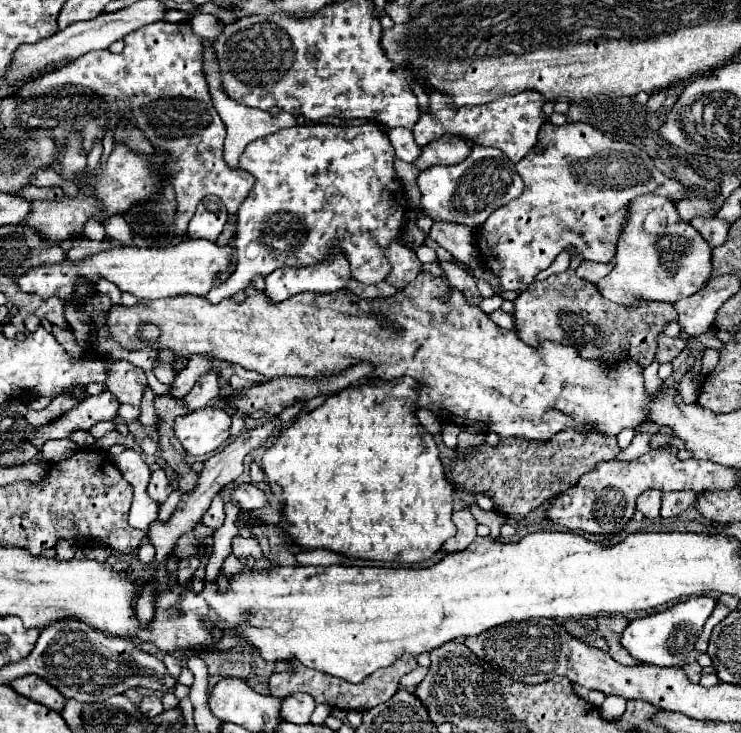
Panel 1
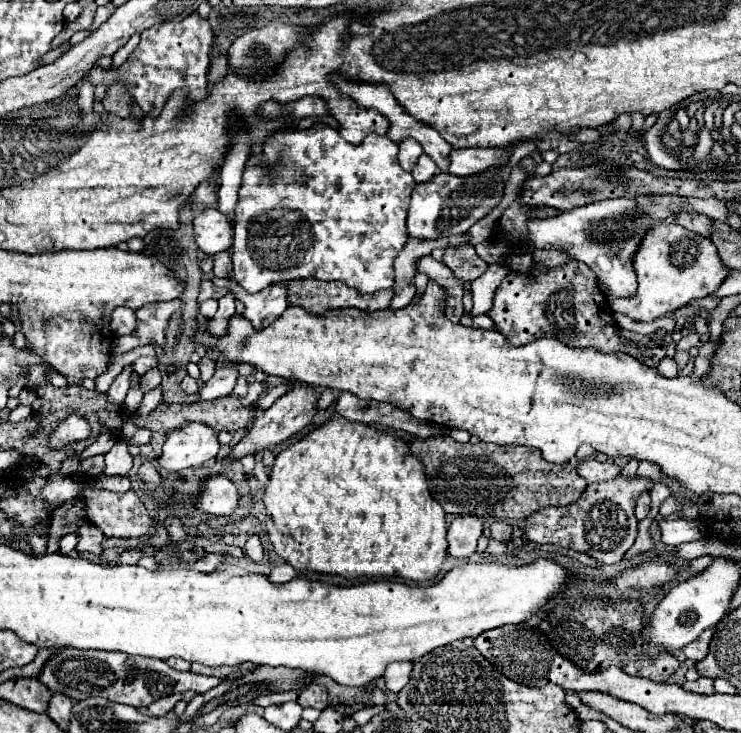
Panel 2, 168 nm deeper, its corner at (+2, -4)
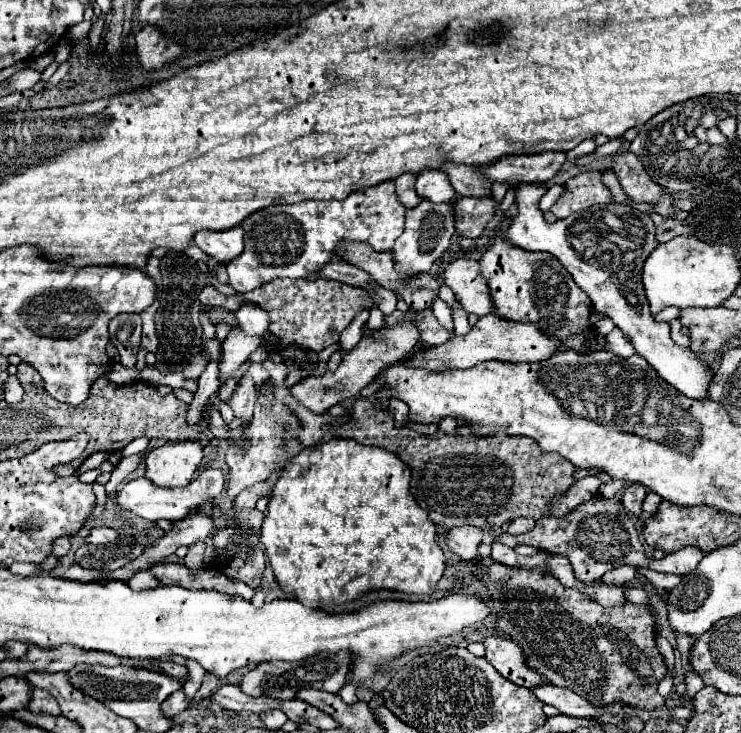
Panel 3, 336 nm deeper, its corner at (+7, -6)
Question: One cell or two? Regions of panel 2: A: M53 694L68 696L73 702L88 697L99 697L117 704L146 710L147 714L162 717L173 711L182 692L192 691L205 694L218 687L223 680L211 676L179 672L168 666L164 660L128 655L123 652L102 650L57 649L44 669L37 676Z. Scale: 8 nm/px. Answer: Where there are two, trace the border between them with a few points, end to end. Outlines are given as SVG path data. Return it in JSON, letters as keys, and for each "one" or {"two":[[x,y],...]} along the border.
{"A":{"two":[[180,693],[175,692],[159,697],[145,709]]}}

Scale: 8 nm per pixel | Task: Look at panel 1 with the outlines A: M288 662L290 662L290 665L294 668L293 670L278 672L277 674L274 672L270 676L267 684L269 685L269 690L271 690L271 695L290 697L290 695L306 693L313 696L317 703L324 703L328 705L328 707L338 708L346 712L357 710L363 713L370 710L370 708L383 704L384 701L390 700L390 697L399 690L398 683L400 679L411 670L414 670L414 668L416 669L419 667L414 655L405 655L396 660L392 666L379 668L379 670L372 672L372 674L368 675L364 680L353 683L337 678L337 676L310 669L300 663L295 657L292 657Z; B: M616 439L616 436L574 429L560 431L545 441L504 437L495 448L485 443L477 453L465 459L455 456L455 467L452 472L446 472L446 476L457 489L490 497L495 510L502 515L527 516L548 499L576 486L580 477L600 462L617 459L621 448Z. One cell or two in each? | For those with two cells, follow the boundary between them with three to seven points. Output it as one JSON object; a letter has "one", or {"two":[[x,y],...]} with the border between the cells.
{"A":"one","B":"one"}

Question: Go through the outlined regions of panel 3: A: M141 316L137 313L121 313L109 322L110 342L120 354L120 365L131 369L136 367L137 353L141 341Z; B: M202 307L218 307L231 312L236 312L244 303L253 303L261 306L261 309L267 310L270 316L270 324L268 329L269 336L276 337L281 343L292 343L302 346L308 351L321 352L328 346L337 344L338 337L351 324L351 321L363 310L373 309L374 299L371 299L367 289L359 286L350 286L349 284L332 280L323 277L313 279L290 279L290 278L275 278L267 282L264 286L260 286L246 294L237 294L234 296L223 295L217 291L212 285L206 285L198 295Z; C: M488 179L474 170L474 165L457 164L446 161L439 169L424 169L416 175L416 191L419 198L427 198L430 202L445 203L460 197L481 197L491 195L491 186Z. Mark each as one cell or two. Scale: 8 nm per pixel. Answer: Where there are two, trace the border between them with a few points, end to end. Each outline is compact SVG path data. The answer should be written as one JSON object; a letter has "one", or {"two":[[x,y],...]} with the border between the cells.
{"A":"one","B":"one","C":{"two":[[438,170],[446,176],[450,186],[457,195]]}}

